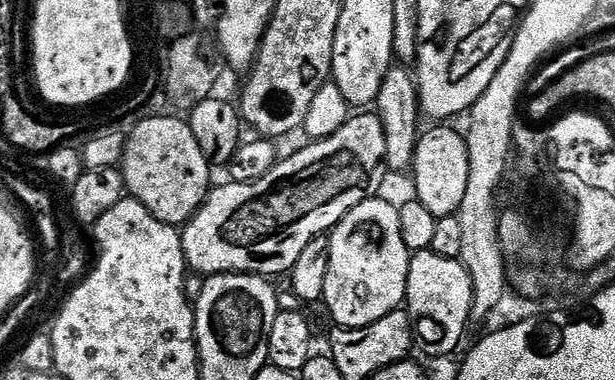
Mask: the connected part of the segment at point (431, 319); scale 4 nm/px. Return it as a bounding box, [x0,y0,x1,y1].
[404,251,473,355]

